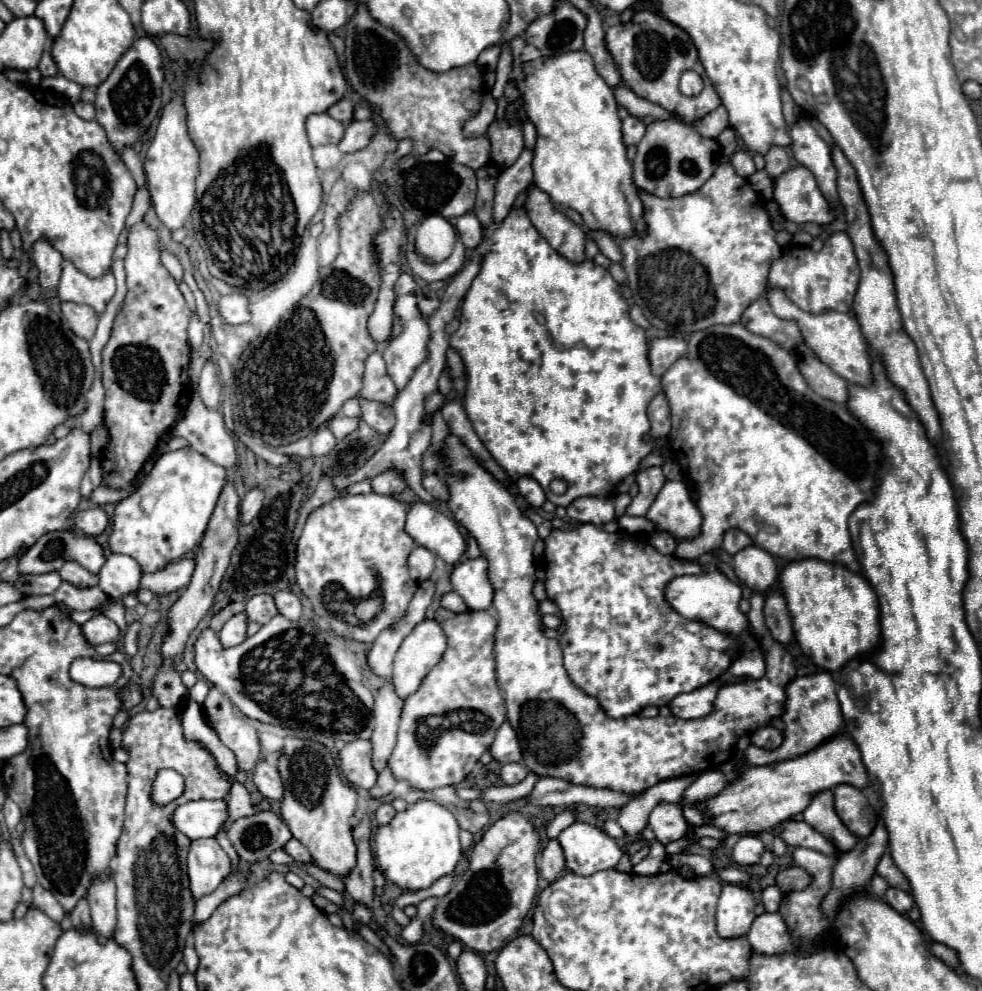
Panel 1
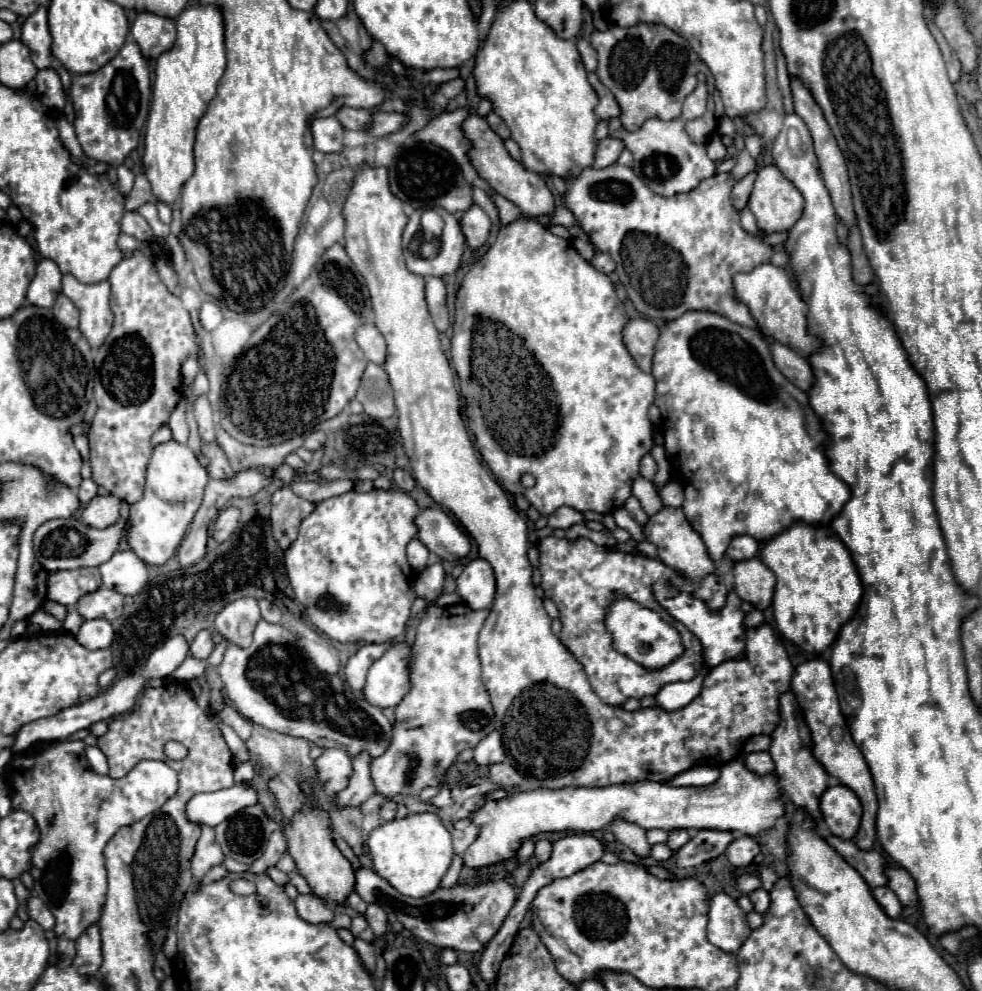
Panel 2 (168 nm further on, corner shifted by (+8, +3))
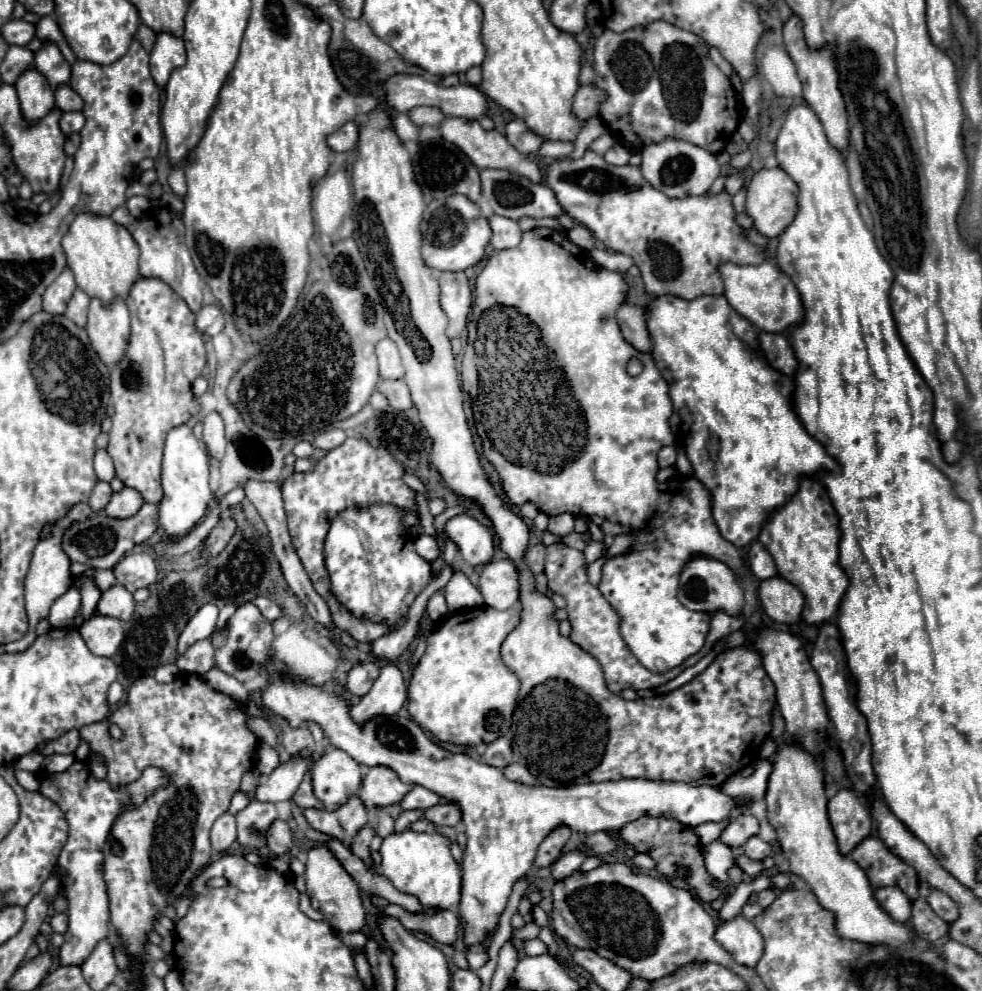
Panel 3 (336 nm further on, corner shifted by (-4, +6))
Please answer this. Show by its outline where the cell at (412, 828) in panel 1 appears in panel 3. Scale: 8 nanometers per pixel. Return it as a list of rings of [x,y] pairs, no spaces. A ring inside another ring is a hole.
[[[409,828],[397,834],[393,832],[383,838],[381,856],[379,872],[385,874],[401,892],[417,896],[427,908],[455,910],[459,906],[463,882],[461,868],[451,854],[451,840],[447,836],[439,832],[415,832]]]

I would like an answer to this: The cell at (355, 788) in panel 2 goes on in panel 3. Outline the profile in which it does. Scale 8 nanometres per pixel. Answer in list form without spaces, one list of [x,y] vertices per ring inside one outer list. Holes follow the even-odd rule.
[[[357,794],[351,796],[346,804],[335,811],[323,810],[323,808],[303,810],[303,816],[307,818],[311,828],[333,836],[345,842],[347,846],[351,844],[357,830],[365,826],[367,814],[369,814],[369,808],[363,804],[363,800]]]

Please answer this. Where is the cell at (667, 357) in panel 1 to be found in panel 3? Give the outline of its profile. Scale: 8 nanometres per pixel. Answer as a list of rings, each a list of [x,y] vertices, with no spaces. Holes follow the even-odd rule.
[[[623,304],[617,312],[617,320],[621,326],[621,332],[625,336],[625,340],[629,344],[633,344],[633,348],[637,348],[639,352],[649,354],[653,350],[653,342],[647,330],[647,310],[641,306],[633,306],[633,304]]]

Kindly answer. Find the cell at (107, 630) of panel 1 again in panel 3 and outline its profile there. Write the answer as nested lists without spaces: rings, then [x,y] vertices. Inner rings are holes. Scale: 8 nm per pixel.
[[[95,614],[79,628],[89,650],[97,656],[113,656],[123,642],[123,624],[117,618]]]

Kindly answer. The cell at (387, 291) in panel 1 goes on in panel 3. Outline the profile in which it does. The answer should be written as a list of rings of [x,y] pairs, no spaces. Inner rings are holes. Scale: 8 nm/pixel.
[[[383,338],[375,346],[379,358],[379,374],[383,378],[403,378],[403,364],[399,350],[391,338]]]

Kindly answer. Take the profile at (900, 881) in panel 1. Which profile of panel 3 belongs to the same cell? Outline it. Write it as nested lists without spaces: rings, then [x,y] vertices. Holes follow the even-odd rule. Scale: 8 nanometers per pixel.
[[[931,888],[929,890],[929,896],[927,896],[927,902],[929,902],[929,906],[931,906],[931,910],[939,916],[939,918],[943,918],[945,922],[955,922],[957,920],[957,904],[945,894],[945,892],[941,892],[941,890],[937,890],[937,888]]]

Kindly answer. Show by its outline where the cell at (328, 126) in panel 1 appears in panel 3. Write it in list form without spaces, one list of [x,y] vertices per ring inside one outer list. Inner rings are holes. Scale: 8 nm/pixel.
[[[347,122],[345,126],[341,126],[337,132],[333,132],[327,138],[327,144],[335,150],[335,152],[347,152],[357,148],[359,142],[359,128],[355,122]]]

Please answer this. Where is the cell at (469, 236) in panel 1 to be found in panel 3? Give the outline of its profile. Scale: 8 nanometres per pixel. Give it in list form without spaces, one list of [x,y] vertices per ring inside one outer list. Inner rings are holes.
[[[497,214],[489,216],[489,226],[493,230],[493,236],[491,236],[491,246],[495,250],[503,250],[503,248],[513,248],[517,246],[519,242],[519,236],[521,236],[521,230],[517,226],[515,220],[511,218],[501,218]]]

